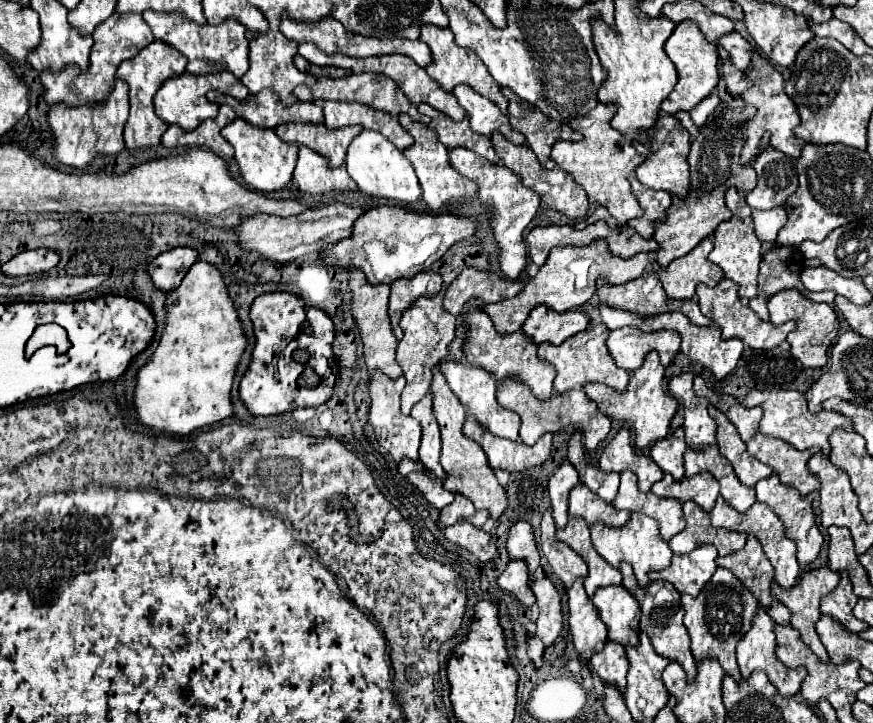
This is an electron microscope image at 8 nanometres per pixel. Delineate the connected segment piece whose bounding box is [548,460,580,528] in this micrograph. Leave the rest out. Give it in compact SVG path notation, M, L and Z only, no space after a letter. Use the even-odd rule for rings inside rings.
M562 462L560 470L554 472L554 476L548 480L548 492L552 500L552 516L558 528L564 528L568 524L568 498L570 490L578 484L578 472L570 462Z

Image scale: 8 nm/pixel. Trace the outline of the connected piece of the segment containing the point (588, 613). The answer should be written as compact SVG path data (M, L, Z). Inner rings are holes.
M582 580L574 582L568 590L568 624L572 634L572 644L580 658L588 660L592 654L600 652L606 642L606 626L602 626L594 604L586 598Z

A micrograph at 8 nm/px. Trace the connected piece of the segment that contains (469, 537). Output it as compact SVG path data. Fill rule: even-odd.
M458 522L458 524L450 526L450 528L446 528L444 534L446 534L446 538L450 542L466 548L468 552L472 552L482 562L488 562L488 560L492 560L496 556L494 538L488 532L476 528L472 524L468 524L468 522Z

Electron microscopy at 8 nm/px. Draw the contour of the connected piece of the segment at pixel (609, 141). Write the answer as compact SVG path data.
M598 106L590 110L590 114L582 118L574 118L570 126L574 130L580 130L584 134L584 140L580 142L556 142L552 148L552 160L556 166L572 174L574 182L580 184L588 198L594 198L596 204L608 208L608 212L615 217L619 227L627 225L632 219L639 217L640 204L630 192L628 184L628 174L642 164L642 156L630 146L630 140L626 140L618 130L610 126L610 114L614 114L614 106Z

